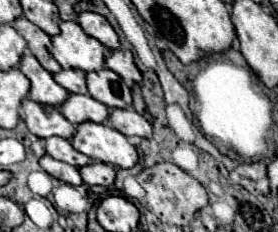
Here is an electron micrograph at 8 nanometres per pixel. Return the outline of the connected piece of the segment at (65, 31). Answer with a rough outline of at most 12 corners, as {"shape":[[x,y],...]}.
{"shape":[[61,22],[53,58],[61,68],[97,72],[107,48],[77,22]]}

